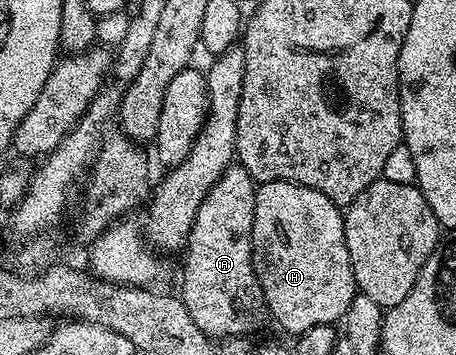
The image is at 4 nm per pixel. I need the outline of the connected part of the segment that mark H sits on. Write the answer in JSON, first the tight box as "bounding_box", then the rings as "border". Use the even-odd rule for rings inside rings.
{"bounding_box":[252,180,358,334],"border":[[[275,180],[259,185],[256,190],[256,209],[252,227],[252,265],[268,305],[268,315],[286,331],[299,334],[310,326],[335,325],[343,321],[350,302],[358,294],[350,254],[346,250],[344,218],[333,200],[313,188]]]}

